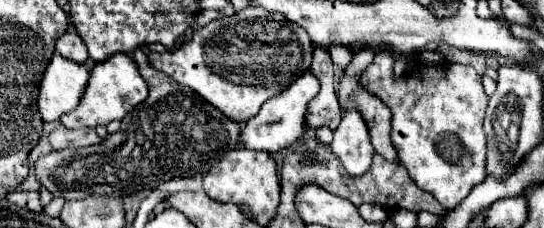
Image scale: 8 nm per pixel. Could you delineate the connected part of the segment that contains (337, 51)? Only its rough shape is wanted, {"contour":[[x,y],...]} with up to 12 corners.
{"contour":[[337,43],[329,47],[333,63],[347,67],[353,57],[351,49]]}

